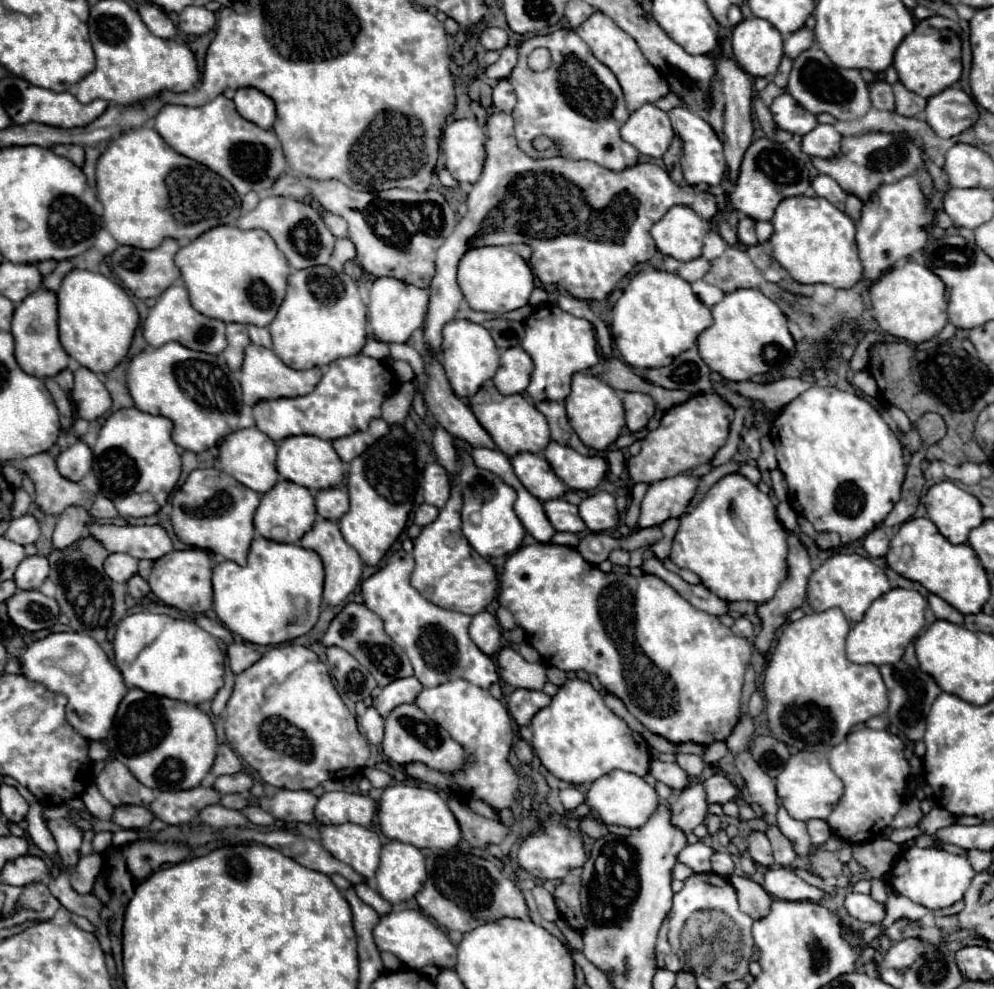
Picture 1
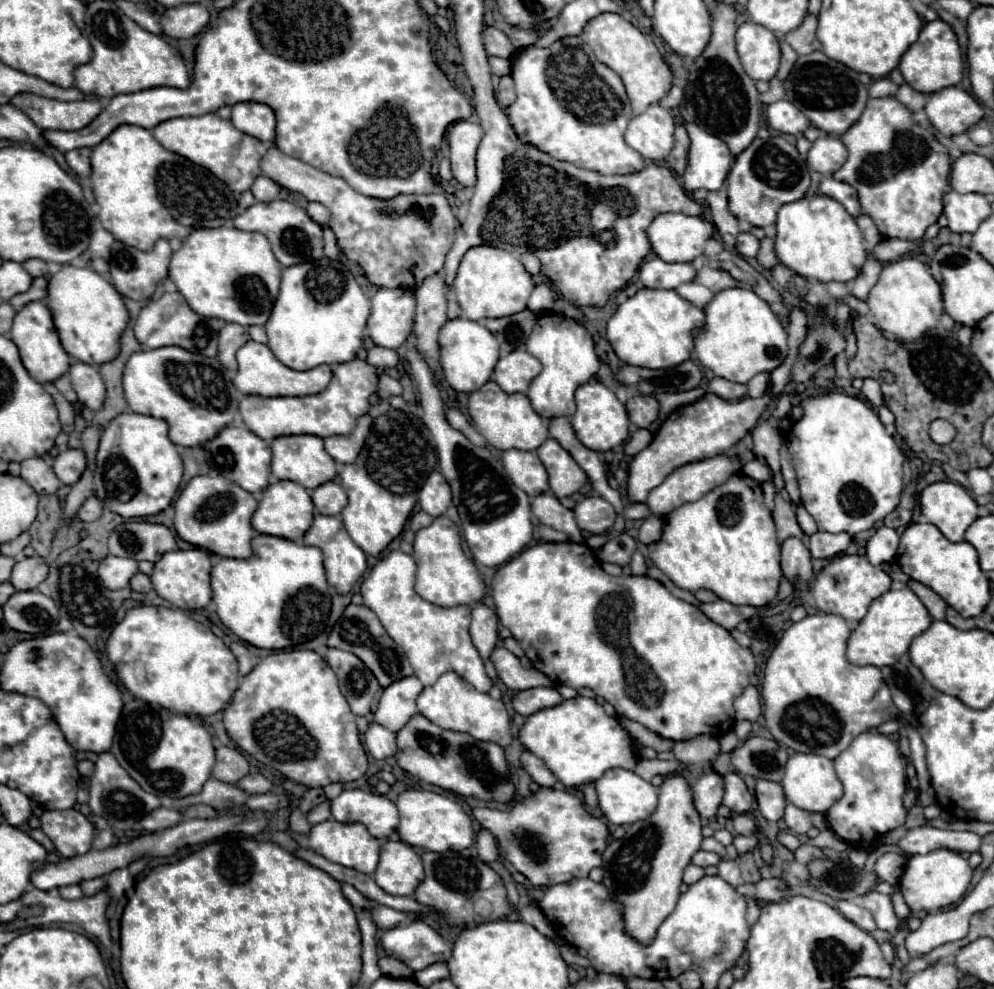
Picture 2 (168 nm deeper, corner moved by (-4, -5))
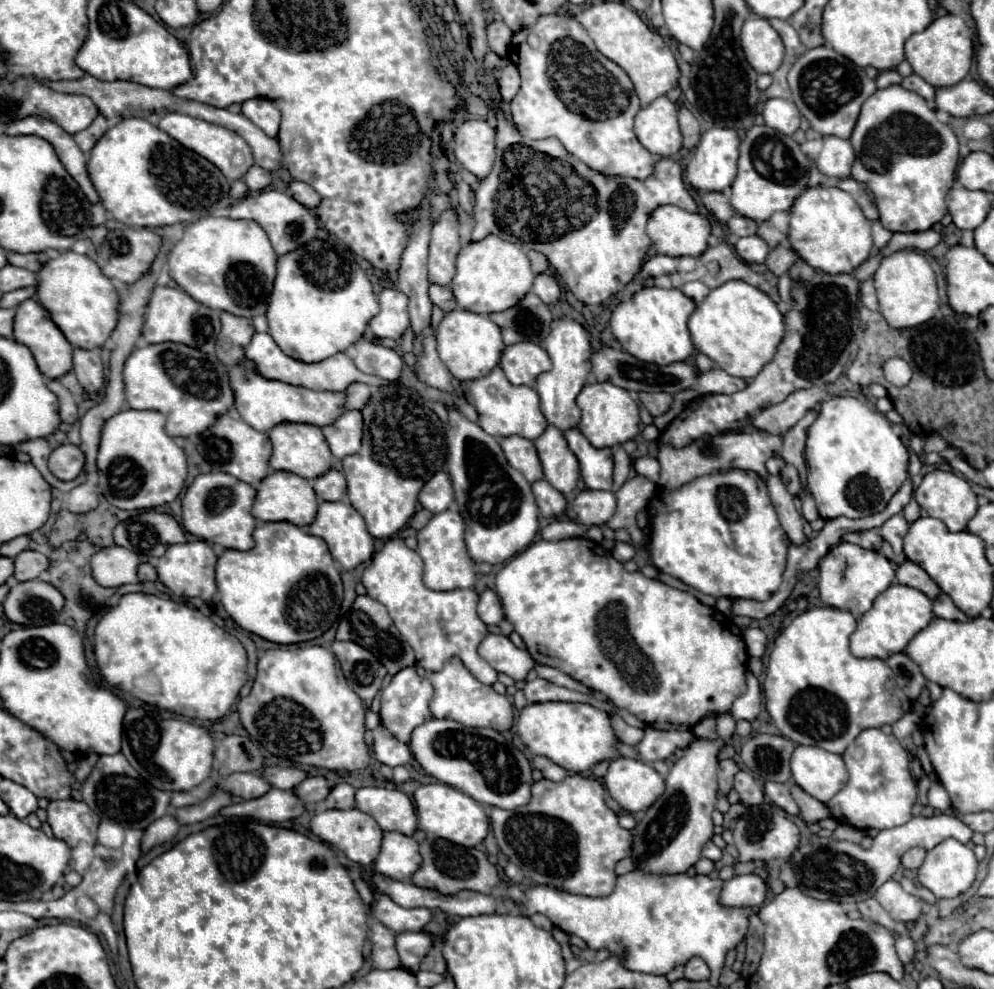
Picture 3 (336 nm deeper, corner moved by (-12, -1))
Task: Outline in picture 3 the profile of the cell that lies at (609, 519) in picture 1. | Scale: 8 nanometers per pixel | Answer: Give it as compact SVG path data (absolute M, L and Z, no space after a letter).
M583 490L573 500L577 520L585 526L599 526L615 514L615 494L603 490Z

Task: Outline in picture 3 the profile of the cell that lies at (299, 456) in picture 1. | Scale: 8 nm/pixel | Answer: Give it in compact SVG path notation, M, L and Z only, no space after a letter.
M283 422L273 426L267 432L271 444L273 444L273 454L269 458L269 466L273 470L289 470L293 474L299 474L301 478L317 478L323 474L323 470L331 468L331 450L327 450L327 442L323 442L323 432L319 426L313 424L295 424L295 422Z

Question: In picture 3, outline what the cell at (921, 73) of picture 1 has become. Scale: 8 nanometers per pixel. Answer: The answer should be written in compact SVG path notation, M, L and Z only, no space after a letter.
M947 14L937 20L933 20L923 32L913 34L905 42L905 58L911 64L913 72L919 74L923 80L931 82L931 86L953 86L961 82L973 60L973 40L971 40L971 30L963 22L963 18Z

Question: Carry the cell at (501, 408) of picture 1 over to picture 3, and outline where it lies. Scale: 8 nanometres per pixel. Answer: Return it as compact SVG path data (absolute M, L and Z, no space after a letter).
M495 366L487 376L469 382L469 400L477 408L479 426L495 438L517 434L535 440L547 428L547 420L539 410L539 394L529 386L513 386L505 378L501 366Z

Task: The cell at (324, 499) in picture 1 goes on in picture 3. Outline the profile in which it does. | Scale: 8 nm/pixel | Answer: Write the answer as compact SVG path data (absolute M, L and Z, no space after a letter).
M331 468L313 480L313 490L321 500L329 500L329 502L343 500L347 494L347 482L339 470Z

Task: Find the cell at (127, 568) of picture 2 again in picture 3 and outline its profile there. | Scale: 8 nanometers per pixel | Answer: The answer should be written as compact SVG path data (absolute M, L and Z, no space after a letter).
M121 546L101 548L91 556L91 572L97 584L119 588L123 584L139 584L137 578L139 556Z

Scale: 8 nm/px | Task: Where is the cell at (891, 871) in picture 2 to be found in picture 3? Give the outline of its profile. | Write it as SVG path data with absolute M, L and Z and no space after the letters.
M911 848L911 850L907 850L907 852L903 854L903 858L901 858L903 868L907 868L907 870L917 870L917 868L923 864L925 854L927 854L925 848Z

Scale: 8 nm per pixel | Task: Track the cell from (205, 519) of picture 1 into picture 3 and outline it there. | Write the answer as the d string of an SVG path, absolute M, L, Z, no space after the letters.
M223 472L199 474L181 500L183 526L187 532L195 534L205 542L221 544L223 548L233 550L251 550L251 546L255 546L251 538L255 528L251 502L255 502L255 488L247 482L239 482L237 478L231 478L231 474Z

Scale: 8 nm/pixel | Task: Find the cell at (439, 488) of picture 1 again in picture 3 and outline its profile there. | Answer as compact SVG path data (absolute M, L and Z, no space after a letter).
M437 472L419 492L419 502L425 510L437 514L451 506L453 502L453 486L447 472Z

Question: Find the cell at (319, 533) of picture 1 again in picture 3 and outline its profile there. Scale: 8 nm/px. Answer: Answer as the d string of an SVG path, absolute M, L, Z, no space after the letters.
M321 502L315 520L307 526L309 534L323 538L331 550L331 556L339 562L343 570L355 570L361 562L371 560L373 536L367 532L363 516L347 502Z

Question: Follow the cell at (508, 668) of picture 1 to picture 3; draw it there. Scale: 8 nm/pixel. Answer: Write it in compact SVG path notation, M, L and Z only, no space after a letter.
M491 632L481 640L479 656L487 660L497 672L511 676L513 680L525 680L527 672L535 666L527 650L517 648L507 636Z

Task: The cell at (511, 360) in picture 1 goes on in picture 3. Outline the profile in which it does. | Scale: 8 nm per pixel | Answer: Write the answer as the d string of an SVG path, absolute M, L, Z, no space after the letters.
M517 342L515 346L507 346L499 366L503 368L507 380L511 384L535 386L535 378L547 370L551 370L551 360L547 352L535 342Z

